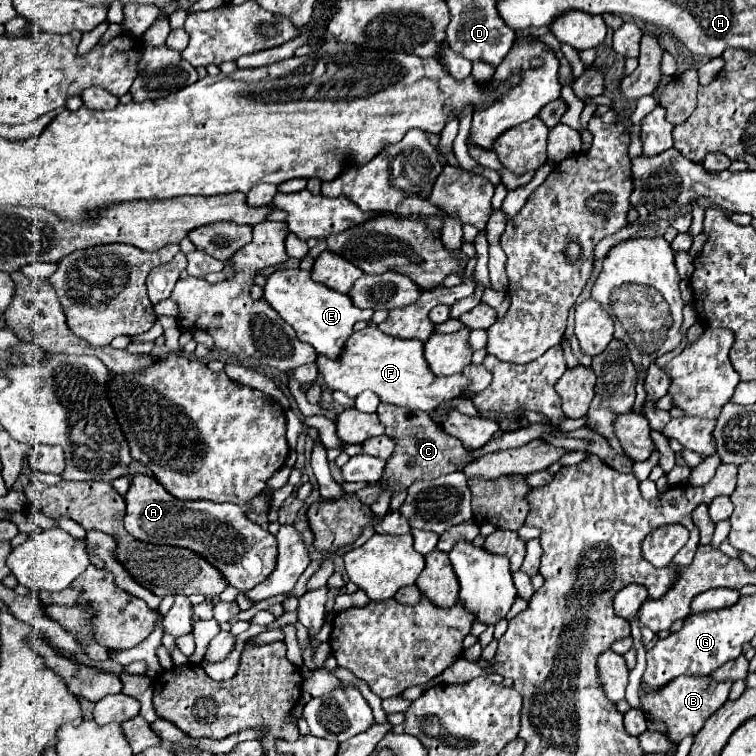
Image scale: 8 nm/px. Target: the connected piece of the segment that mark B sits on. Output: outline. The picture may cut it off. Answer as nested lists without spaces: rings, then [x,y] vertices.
[[[679,676],[661,688],[661,692],[641,696],[643,712],[655,720],[665,722],[669,728],[669,738],[673,738],[673,742],[681,742],[685,736],[697,734],[705,720],[727,702],[731,684],[733,682],[715,682],[711,676]]]

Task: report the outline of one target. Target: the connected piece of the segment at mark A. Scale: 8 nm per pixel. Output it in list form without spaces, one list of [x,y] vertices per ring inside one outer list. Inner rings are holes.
[[[137,474],[125,494],[127,514],[125,530],[149,544],[167,544],[177,548],[189,548],[213,564],[229,586],[249,592],[257,586],[269,572],[273,572],[277,562],[277,542],[267,530],[251,522],[247,514],[237,504],[209,504],[205,500],[179,502],[169,496],[165,488],[151,476]]]

